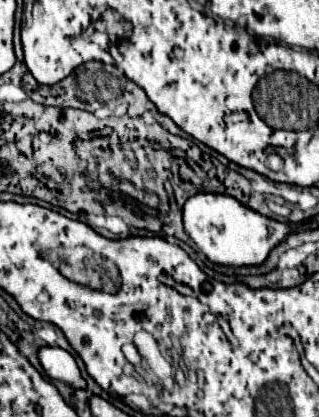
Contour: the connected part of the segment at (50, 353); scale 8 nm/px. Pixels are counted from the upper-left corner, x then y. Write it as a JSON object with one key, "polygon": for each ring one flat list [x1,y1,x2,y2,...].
{"polygon":[[44,347,44,349,40,349,38,357,50,379,64,381,72,387,78,387,78,381,84,381,80,377,74,357,68,351,64,351,60,347]]}

